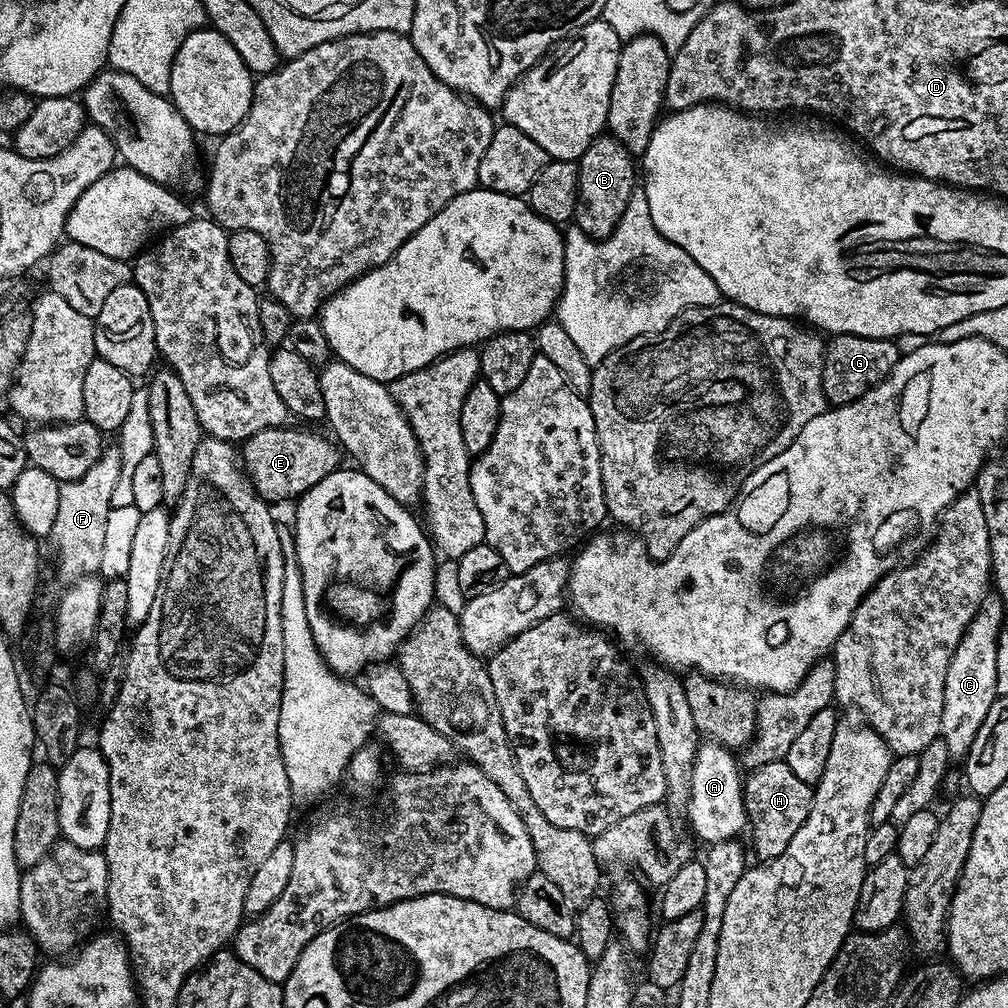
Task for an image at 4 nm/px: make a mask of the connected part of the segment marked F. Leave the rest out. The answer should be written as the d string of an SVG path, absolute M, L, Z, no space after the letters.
M108 446L82 478L61 483L58 514L54 518L50 540L56 543L56 548L60 551L60 576L65 582L99 573L107 514L112 509L110 496L121 473L120 451L116 446Z

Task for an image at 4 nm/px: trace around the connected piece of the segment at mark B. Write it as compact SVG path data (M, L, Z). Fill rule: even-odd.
M610 134L597 136L592 145L580 155L574 224L587 236L604 240L618 226L630 202L630 194L638 187L638 168L632 163L632 153Z

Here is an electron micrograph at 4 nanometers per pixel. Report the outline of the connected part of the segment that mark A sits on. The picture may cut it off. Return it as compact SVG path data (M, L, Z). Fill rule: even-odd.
M704 742L697 748L696 757L692 763L686 797L688 820L692 823L691 831L695 839L705 840L705 845L708 846L723 840L737 839L741 835L739 832L749 827L748 815L744 809L742 768L737 757L735 760L732 756L735 756L733 749L724 748L720 744Z

